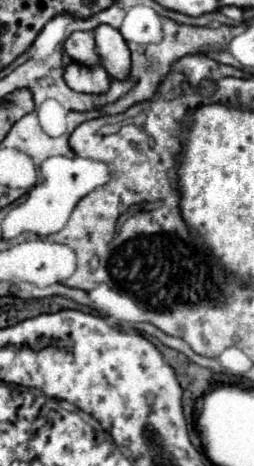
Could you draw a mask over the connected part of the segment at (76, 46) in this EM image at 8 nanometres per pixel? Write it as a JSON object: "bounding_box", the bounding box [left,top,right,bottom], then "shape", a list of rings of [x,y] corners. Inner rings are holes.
{"bounding_box":[64,31,100,65],"shape":[[[74,31],[64,41],[64,51],[70,55],[72,61],[78,61],[82,65],[98,65],[100,57],[94,51],[94,35],[90,31]]]}

